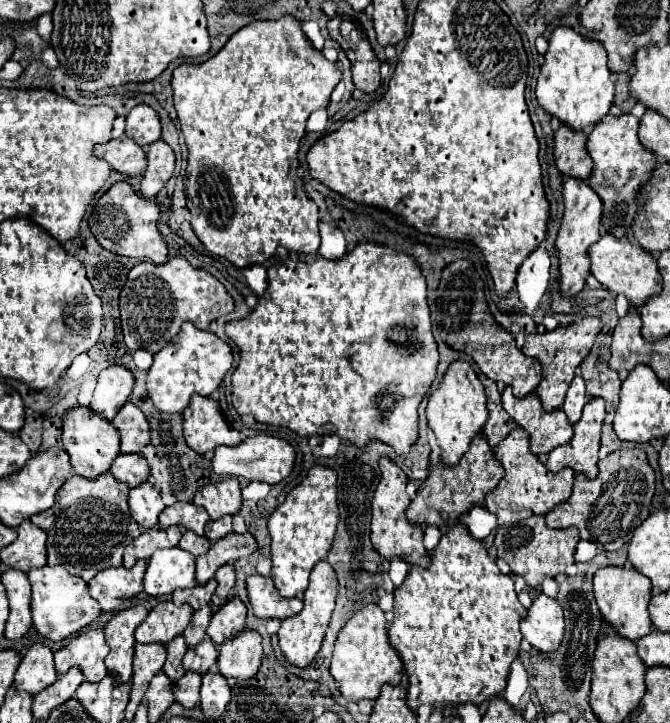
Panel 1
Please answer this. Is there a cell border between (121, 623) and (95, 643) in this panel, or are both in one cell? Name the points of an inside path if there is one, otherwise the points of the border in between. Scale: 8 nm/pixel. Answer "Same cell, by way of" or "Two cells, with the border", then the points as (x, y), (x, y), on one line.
Two cells, with the border (102, 629), (105, 634), (106, 644), (109, 646), (108, 655), (104, 660), (108, 673)

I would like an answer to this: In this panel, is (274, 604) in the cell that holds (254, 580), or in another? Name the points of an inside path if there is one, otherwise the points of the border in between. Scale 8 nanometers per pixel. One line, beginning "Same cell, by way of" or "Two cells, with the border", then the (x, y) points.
Same cell, by way of (261, 597)

